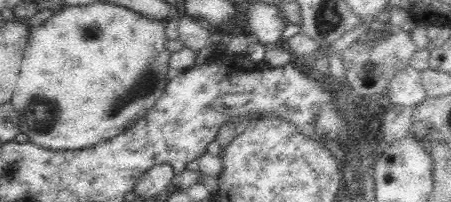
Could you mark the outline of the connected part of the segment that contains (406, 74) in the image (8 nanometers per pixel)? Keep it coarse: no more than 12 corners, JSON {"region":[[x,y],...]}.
{"region":[[401,68],[385,90],[392,104],[425,100],[420,72]]}

